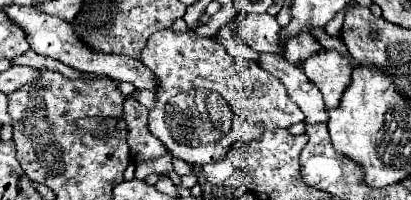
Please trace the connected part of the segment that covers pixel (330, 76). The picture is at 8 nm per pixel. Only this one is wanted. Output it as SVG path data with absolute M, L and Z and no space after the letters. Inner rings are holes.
M320 50L318 54L310 56L306 62L304 62L304 72L308 76L308 80L312 84L318 86L318 90L322 92L324 100L326 100L326 106L328 108L336 108L340 104L340 98L344 94L344 88L350 84L350 74L354 70L354 60L352 56L342 56L338 50Z

